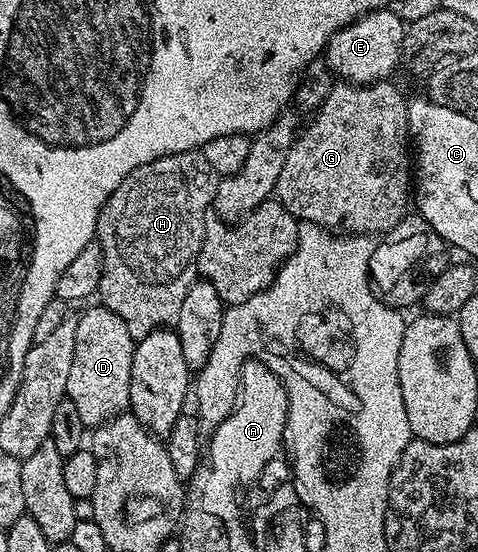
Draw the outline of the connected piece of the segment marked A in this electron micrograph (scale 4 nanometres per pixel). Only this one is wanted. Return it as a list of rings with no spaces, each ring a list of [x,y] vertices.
[[[249,359],[240,371],[238,399],[232,411],[215,426],[209,435],[211,468],[199,498],[202,512],[214,513],[220,520],[240,518],[239,486],[255,479],[267,462],[285,443],[287,426],[287,391],[283,382],[257,359]]]

